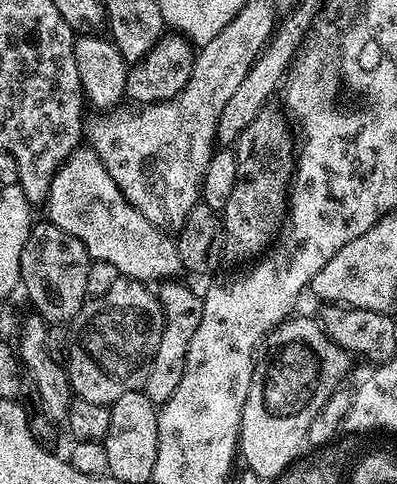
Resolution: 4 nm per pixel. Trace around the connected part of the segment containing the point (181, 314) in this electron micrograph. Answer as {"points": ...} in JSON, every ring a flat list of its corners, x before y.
{"points":[[172,279,159,286,158,296,166,317,166,329,162,331,156,347,156,356,151,358,147,366,148,374,145,375,142,385,142,392,158,407,165,405,170,395,174,395,178,383,182,383,182,371,186,367,186,351,190,347,190,339,194,339,194,331,198,331,198,323,202,323,204,302,201,294,179,285,178,282,179,280]]}

